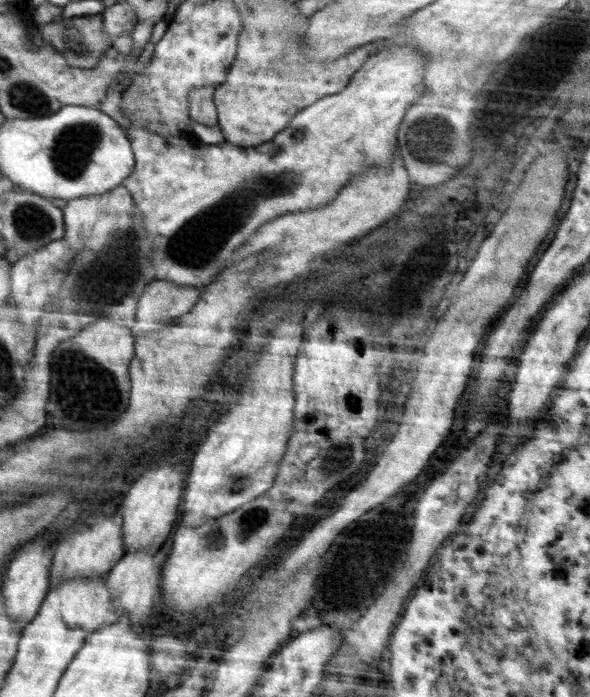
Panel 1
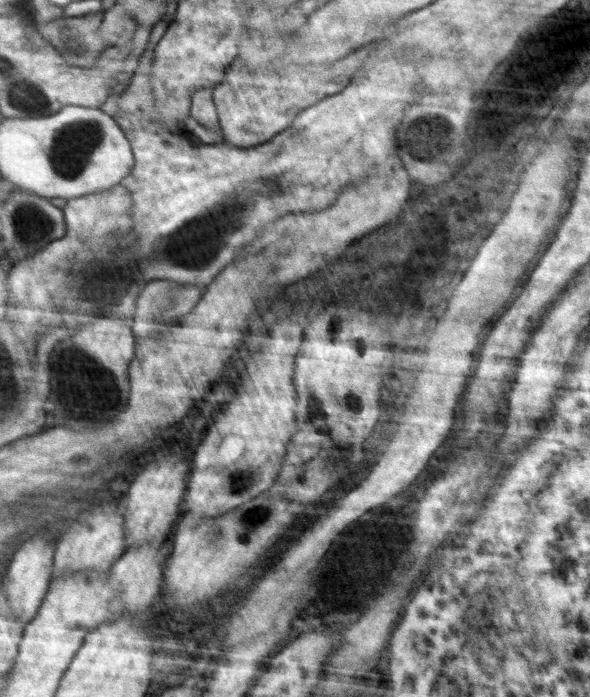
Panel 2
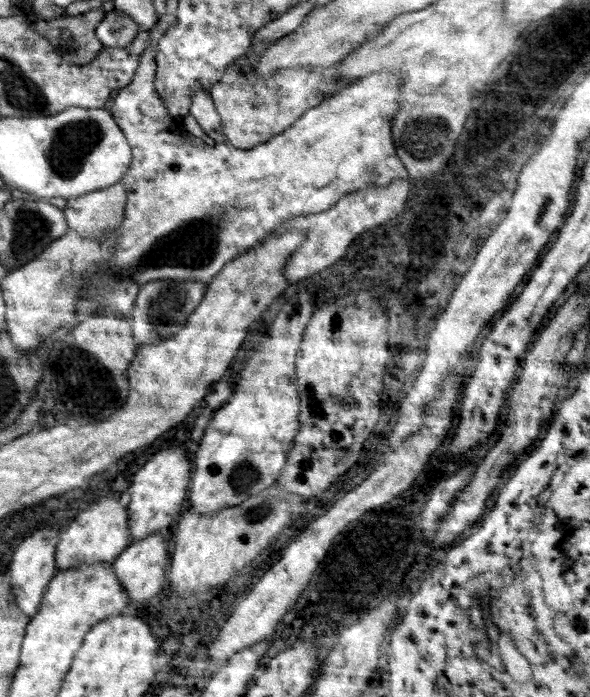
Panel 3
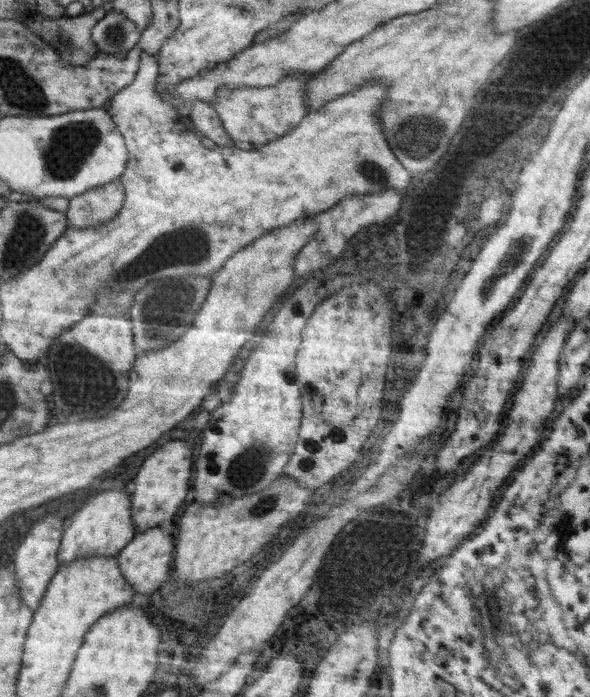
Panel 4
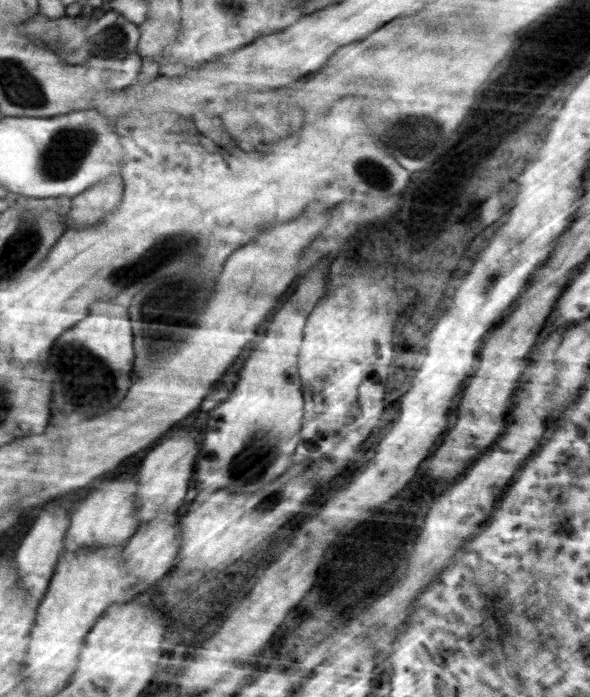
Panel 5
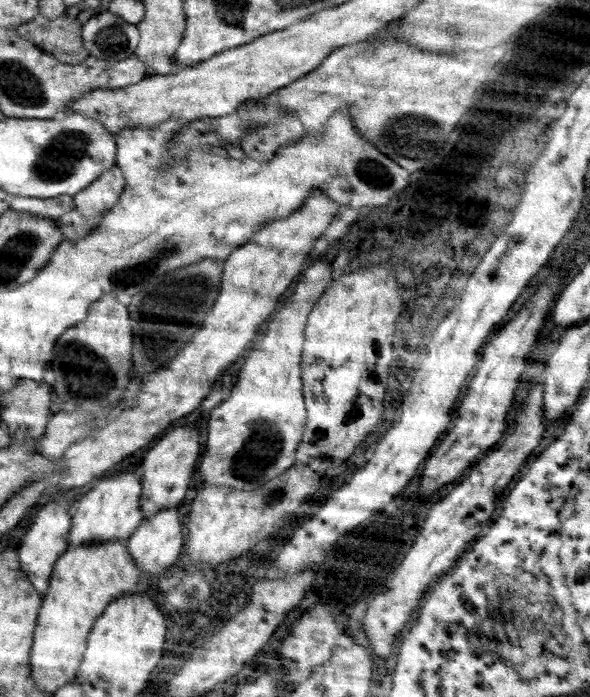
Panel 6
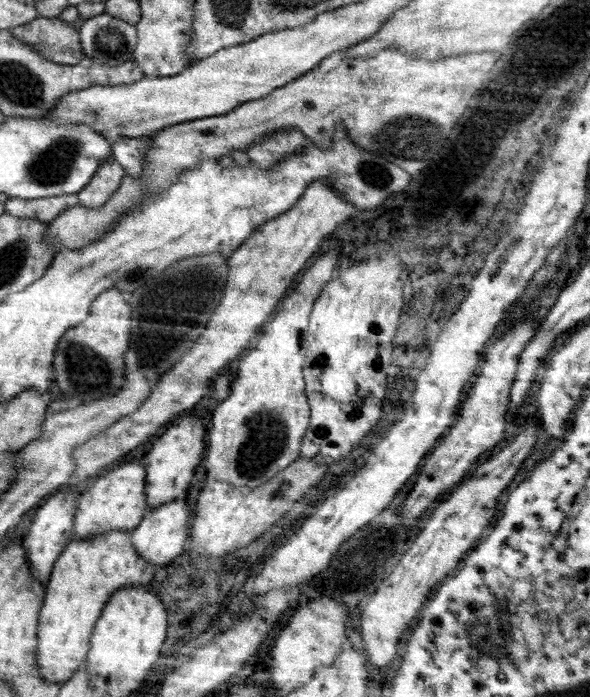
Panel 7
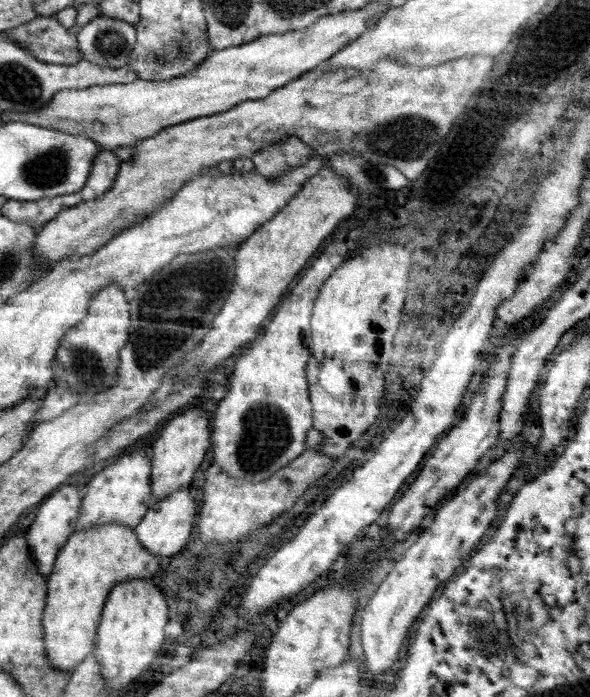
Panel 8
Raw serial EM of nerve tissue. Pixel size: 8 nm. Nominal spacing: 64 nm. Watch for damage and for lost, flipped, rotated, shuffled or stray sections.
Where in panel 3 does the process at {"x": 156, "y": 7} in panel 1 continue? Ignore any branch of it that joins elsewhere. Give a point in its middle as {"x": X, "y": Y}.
{"x": 138, "y": 3}

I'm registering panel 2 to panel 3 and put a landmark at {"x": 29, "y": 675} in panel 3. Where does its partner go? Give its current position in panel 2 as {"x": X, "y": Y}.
{"x": 29, "y": 675}

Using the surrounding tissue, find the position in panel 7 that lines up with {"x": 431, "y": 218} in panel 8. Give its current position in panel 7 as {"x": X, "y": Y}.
{"x": 431, "y": 218}

